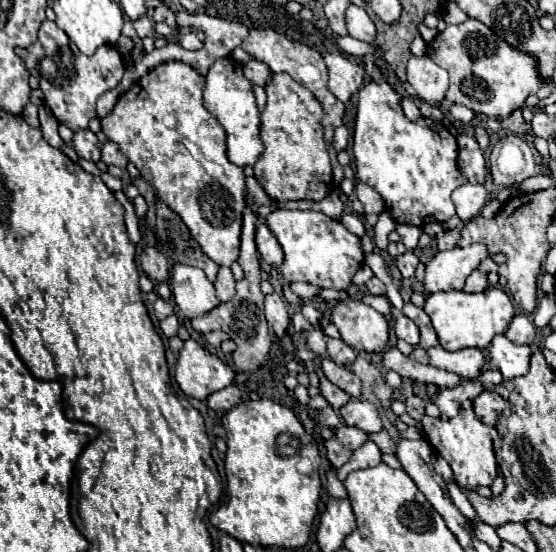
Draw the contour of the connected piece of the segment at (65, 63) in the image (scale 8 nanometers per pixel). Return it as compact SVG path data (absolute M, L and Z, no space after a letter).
M49 19L43 21L37 41L31 43L31 47L27 47L27 55L23 57L23 63L29 75L37 79L45 79L39 81L39 89L45 95L45 105L53 111L57 121L67 125L71 131L79 131L87 127L89 119L95 117L97 97L109 89L115 89L125 73L123 57L115 47L103 45L97 49L95 55L87 57Z

